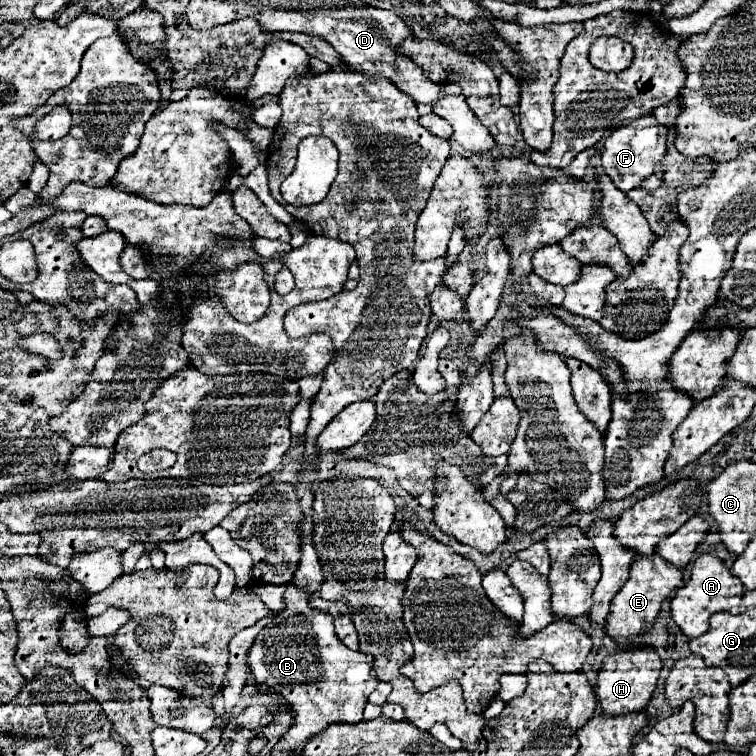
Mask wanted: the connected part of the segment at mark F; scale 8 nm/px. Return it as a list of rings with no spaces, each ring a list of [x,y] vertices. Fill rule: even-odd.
[[[654,115],[640,117],[628,125],[622,125],[616,129],[606,141],[604,141],[604,151],[602,151],[602,167],[606,175],[612,179],[612,183],[628,193],[630,189],[636,189],[642,185],[642,181],[652,175],[656,163],[664,159],[666,155],[666,137],[668,137],[668,127],[658,123]]]

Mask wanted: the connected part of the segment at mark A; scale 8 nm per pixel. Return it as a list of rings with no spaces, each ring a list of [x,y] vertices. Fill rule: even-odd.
[[[702,553],[696,561],[694,561],[694,567],[692,567],[692,575],[690,575],[690,581],[678,589],[676,597],[672,599],[672,619],[676,621],[676,625],[690,637],[700,637],[708,631],[708,619],[712,613],[718,613],[718,611],[728,611],[728,613],[742,613],[744,607],[742,607],[742,593],[744,593],[744,587],[740,583],[740,579],[736,575],[730,573],[730,567],[718,559],[716,555],[712,553]]]

